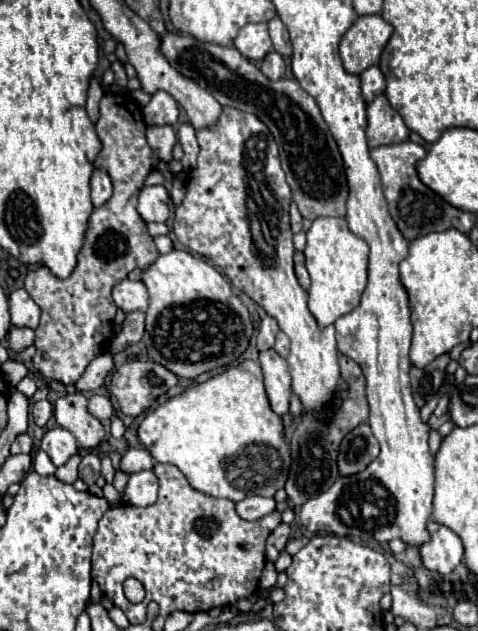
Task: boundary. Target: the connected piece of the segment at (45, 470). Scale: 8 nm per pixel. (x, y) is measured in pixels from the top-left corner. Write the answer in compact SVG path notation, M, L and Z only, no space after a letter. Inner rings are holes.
M37 450L35 458L33 458L33 470L39 472L41 476L51 476L57 468L55 468L55 464L51 462L51 458L43 450Z

